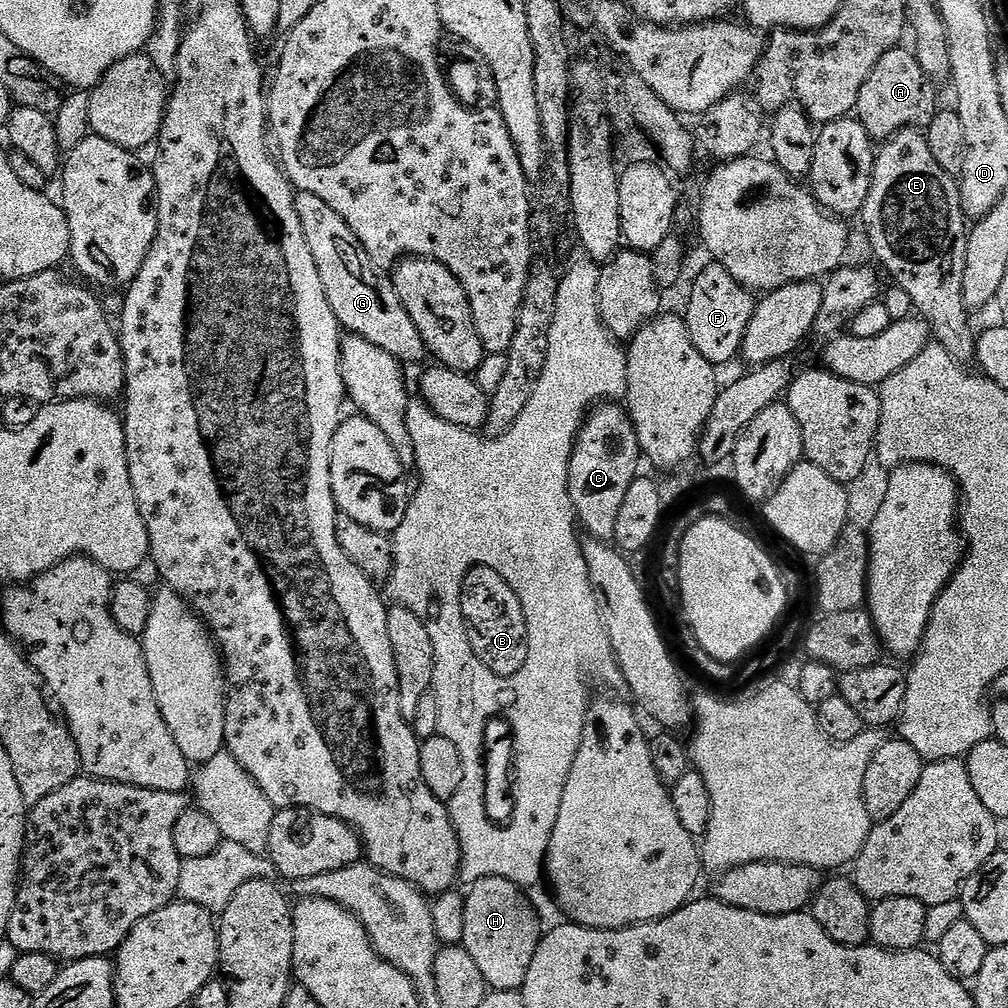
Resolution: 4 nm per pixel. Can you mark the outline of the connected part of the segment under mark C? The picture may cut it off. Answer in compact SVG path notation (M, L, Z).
M604 402L587 413L575 442L568 471L568 493L579 527L589 537L605 542L616 535L618 514L630 486L641 471L642 453L632 418L619 403Z

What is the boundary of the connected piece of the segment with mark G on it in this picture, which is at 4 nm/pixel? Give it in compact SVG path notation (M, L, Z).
M297 191L296 209L302 234L306 234L310 254L314 254L322 278L322 290L326 290L326 302L330 302L330 310L334 310L341 329L366 338L366 342L378 346L378 350L386 350L386 354L405 365L418 363L426 356L422 334L418 334L406 306L402 306L391 279L368 257L354 230L318 194Z

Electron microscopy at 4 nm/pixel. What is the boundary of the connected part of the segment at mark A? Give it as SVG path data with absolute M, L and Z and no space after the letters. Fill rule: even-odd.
M901 46L890 50L882 54L882 58L878 58L878 66L870 70L870 78L866 78L862 94L858 94L855 119L876 142L886 141L895 132L907 128L923 129L938 111L936 88L932 84L935 84L933 77L924 73L911 47Z

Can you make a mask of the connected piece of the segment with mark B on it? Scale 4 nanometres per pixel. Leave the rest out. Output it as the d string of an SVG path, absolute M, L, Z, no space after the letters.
M477 564L466 574L460 587L460 609L464 615L464 624L468 628L470 646L474 654L489 668L495 676L505 678L518 674L528 657L528 627L526 614L522 610L522 602L512 587L498 574L498 570L488 568L485 564Z

